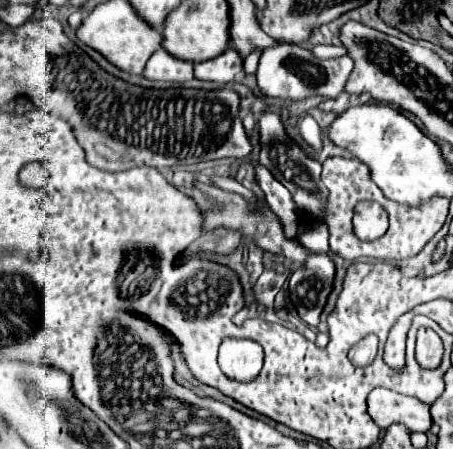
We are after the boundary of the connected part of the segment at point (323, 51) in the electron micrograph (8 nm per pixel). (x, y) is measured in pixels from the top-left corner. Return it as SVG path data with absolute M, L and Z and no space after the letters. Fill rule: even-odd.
M327 44L327 46L311 46L309 50L312 50L315 58L319 58L319 60L333 58L333 56L341 56L341 54L347 54L347 50L345 50L343 46L331 46L331 44Z

